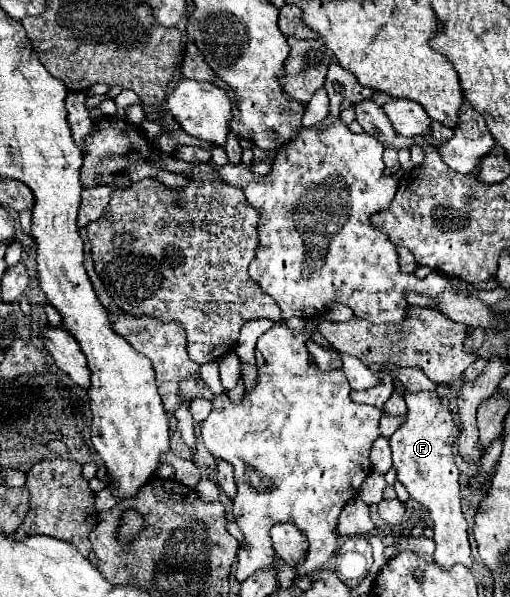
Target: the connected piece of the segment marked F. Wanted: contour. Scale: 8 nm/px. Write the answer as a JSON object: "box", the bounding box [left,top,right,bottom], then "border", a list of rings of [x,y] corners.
{"box":[389,389,471,569],"border":[[[405,389],[403,399],[407,403],[407,419],[389,439],[397,479],[405,485],[415,501],[427,507],[429,517],[433,519],[433,539],[437,543],[433,555],[435,563],[443,569],[451,569],[457,563],[471,567],[471,543],[467,537],[467,521],[461,511],[459,495],[459,469],[453,459],[453,445],[459,439],[459,427],[437,391],[411,393]]]}

